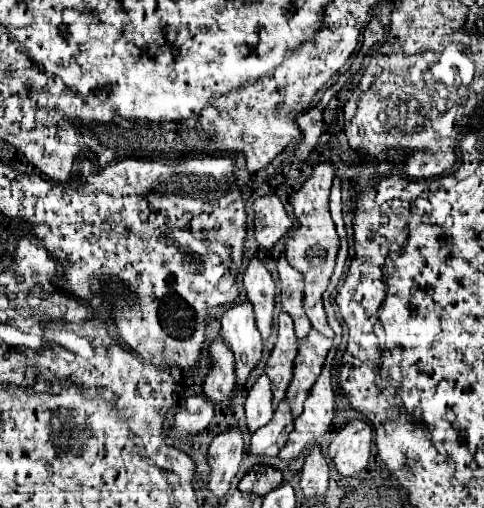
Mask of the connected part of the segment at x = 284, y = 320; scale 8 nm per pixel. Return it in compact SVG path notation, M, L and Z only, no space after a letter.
M280 313L278 317L278 341L266 361L264 373L268 375L272 383L272 409L278 407L278 403L286 397L286 389L292 381L292 369L294 369L294 357L298 351L298 339L294 335L292 319L286 313Z

